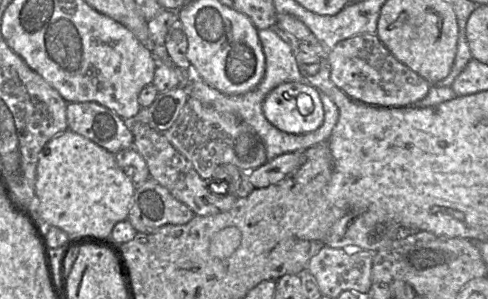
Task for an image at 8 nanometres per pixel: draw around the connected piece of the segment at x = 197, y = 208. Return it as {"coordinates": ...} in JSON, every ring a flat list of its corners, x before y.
{"coordinates":[[142,117,135,118,130,123,133,134,133,148,144,158,152,179,165,187,177,200,188,206,195,215,215,215,230,210,238,197,230,195,224,198,214,196,208,189,209,181,215,179,203,179,196,172,193,165,168,141,165,134,149,126]]}

